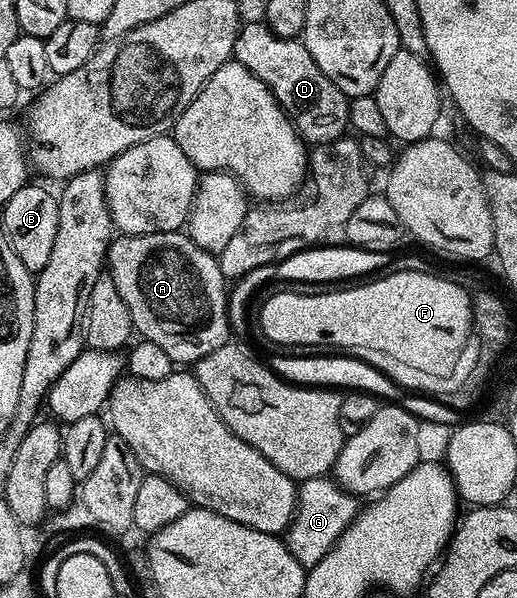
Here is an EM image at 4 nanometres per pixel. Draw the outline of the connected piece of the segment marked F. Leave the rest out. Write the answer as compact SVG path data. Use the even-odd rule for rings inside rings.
M418 269L394 272L375 276L365 283L335 288L338 289L335 293L274 293L263 303L258 313L258 325L263 335L278 345L335 345L338 348L335 350L360 357L376 369L389 370L403 387L421 377L426 385L442 381L446 376L447 380L452 373L450 365L459 364L458 356L461 353L463 356L472 337L470 325L473 326L475 320L471 294L459 282L457 285L434 273L421 273Z

